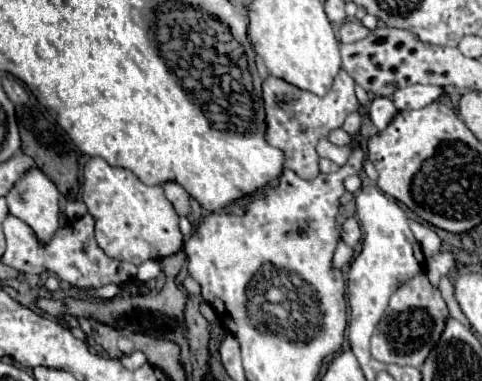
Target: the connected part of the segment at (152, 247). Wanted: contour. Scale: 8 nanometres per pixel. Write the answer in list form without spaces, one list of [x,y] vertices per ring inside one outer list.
[[[101,157],[87,161],[83,171],[83,201],[95,219],[95,237],[107,255],[139,265],[147,259],[161,259],[182,249],[184,240],[179,215],[165,199],[159,185],[145,185],[129,169],[113,167]]]

